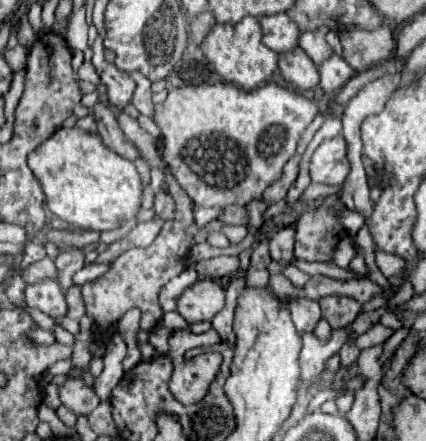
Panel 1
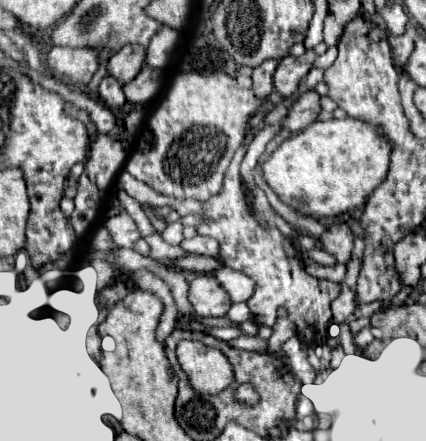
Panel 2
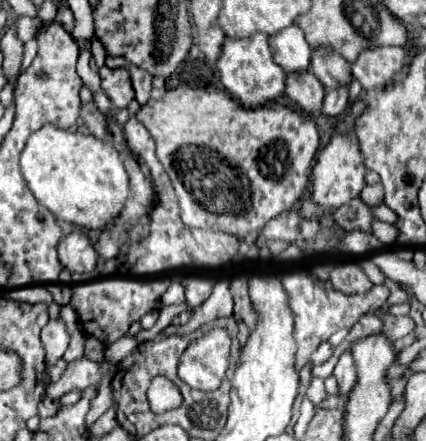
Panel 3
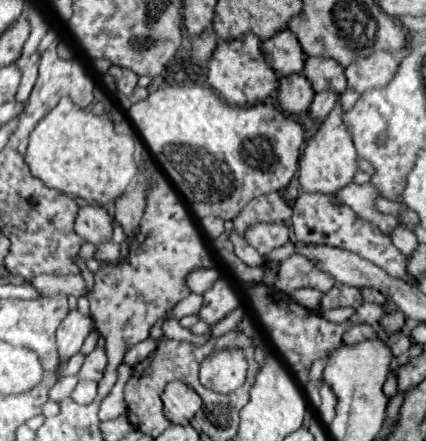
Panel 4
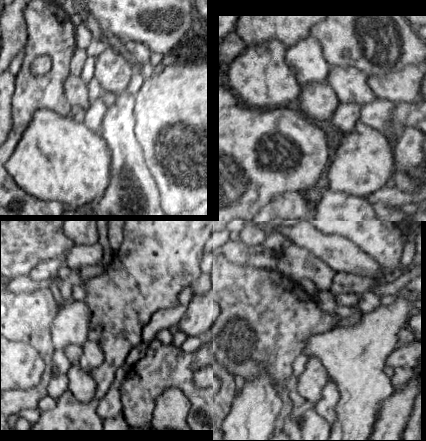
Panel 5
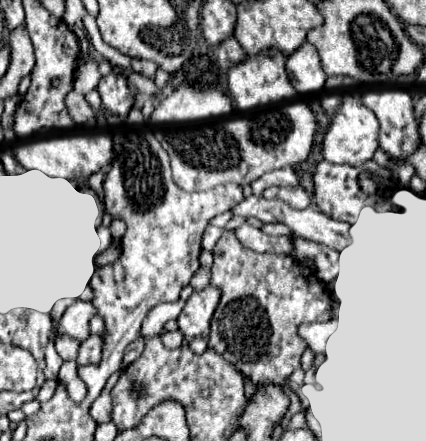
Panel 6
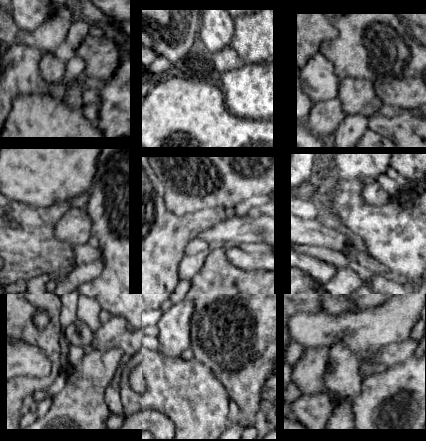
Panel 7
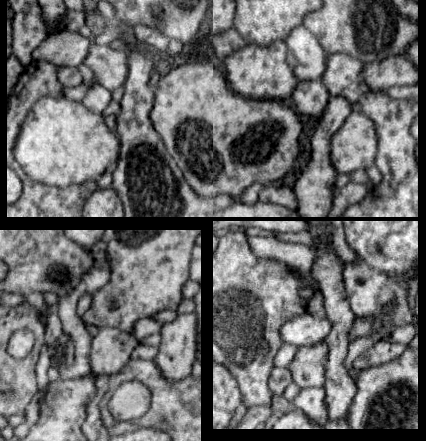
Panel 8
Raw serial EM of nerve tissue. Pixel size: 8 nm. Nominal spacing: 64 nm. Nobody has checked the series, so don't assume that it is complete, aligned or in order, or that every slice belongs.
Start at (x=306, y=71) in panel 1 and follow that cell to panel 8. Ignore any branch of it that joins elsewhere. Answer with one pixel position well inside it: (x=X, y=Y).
(x=312, y=97)

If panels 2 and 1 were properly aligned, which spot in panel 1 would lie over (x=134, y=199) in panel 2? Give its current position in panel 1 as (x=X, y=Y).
(x=278, y=205)

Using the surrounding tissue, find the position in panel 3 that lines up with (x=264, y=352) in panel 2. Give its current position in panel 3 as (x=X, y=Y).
(x=145, y=344)

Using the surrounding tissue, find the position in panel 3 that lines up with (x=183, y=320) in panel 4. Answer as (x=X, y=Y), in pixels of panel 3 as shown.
(x=166, y=311)

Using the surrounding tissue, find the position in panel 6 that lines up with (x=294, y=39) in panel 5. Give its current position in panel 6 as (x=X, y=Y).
(x=288, y=43)

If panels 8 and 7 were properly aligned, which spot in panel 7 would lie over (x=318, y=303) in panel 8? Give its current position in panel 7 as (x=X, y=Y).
(x=326, y=296)

